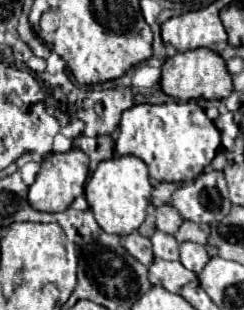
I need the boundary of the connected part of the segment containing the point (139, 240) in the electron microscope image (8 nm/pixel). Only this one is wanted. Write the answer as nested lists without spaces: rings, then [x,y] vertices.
[[[137,230],[131,232],[131,234],[127,234],[127,236],[123,236],[123,246],[125,246],[125,250],[127,250],[133,258],[137,258],[141,264],[151,264],[151,262],[153,262],[151,242],[149,242],[149,238],[141,236]]]

